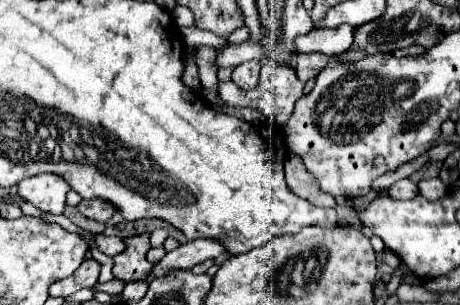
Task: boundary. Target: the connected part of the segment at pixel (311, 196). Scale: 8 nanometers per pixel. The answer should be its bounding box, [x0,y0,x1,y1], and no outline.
[285,156,335,208]

